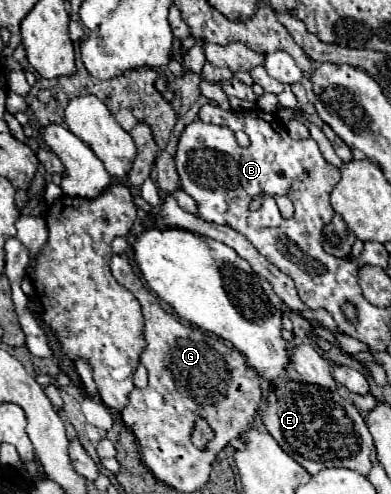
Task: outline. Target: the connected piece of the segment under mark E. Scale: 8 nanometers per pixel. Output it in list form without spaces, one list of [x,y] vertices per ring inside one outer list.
[[[281,381],[277,389],[269,391],[261,417],[281,449],[311,475],[325,467],[347,467],[361,475],[367,475],[371,469],[371,455],[375,451],[371,433],[355,405],[341,399],[337,391],[297,381]]]

